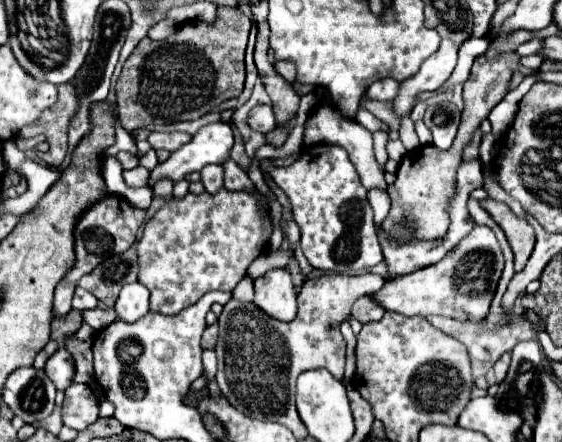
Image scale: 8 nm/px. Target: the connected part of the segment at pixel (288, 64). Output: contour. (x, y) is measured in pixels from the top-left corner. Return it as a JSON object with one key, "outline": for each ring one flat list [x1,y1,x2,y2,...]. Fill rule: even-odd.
{"outline":[[278,60,274,66,276,66,276,72,284,76,286,82,292,84,296,80,296,64,292,60]]}

